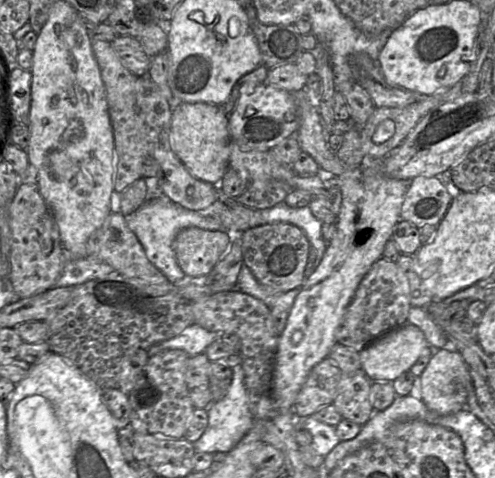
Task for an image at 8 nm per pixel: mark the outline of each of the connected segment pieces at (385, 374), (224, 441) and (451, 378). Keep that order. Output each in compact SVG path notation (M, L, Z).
M406 323L360 352L362 370L371 381L393 382L411 369L427 346L422 330Z
M241 365L232 368L233 378L226 395L208 407L208 426L203 435L193 443L197 452L231 451L255 424L251 411L251 399L245 386L244 371Z
M447 345L435 350L427 367L419 377L419 398L428 409L440 415L456 413L467 408L469 393L469 367L462 355Z

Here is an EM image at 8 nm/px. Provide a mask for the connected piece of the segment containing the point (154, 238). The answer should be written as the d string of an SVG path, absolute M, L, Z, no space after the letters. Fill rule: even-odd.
M164 195L150 196L141 207L126 217L129 228L142 244L148 259L175 285L184 285L192 280L200 280L188 277L177 262L173 249L173 242L177 233L190 227L226 231L224 226L215 218L203 216L198 211L186 209L170 201Z

